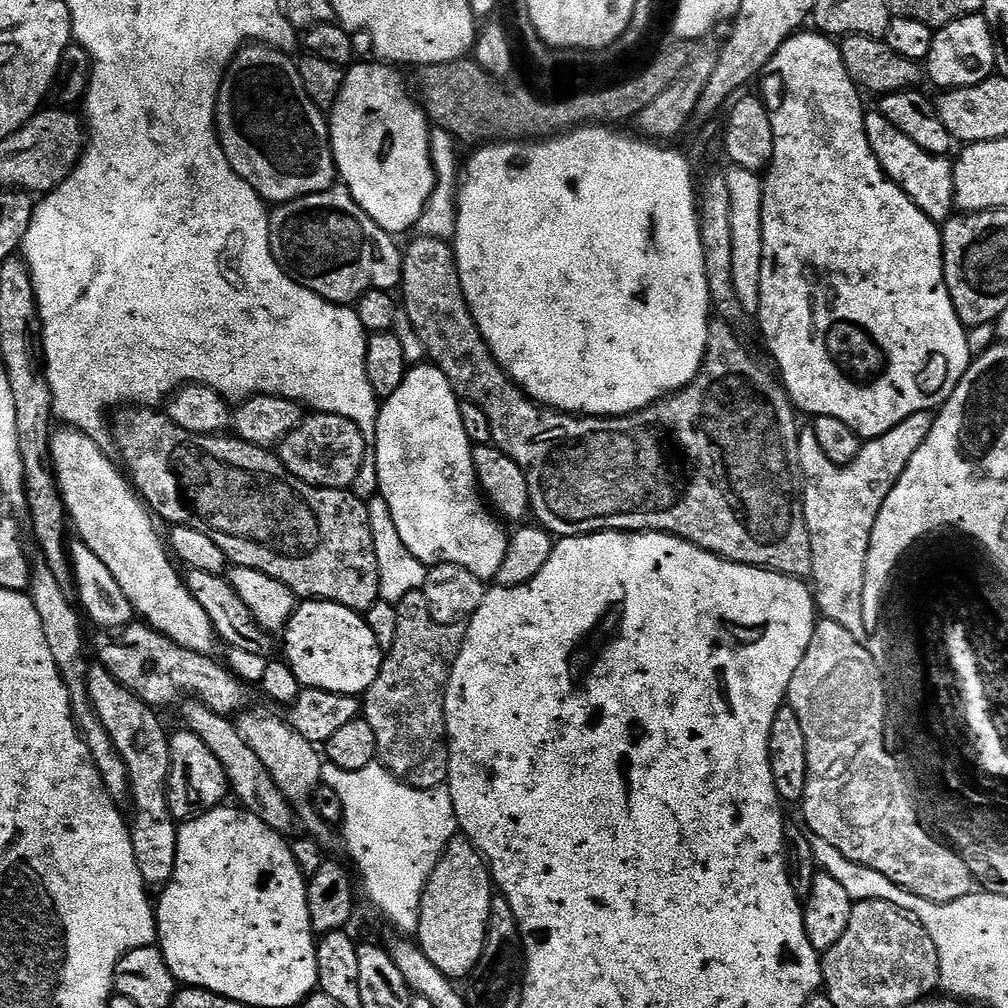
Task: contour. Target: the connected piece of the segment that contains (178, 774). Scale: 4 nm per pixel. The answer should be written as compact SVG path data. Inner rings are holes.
M181 730L173 731L168 738L170 746L170 770L168 771L168 805L170 814L178 822L191 820L193 816L201 816L203 812L211 812L213 808L219 808L230 796L228 775L218 762L218 758L198 734Z

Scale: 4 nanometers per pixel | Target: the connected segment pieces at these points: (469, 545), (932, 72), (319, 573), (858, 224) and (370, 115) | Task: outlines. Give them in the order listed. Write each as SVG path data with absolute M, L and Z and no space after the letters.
M421 362L409 367L402 386L398 386L398 390L394 390L394 394L390 394L381 403L380 413L378 414L378 430L374 441L374 460L376 456L376 480L380 483L379 495L390 506L390 514L394 518L394 526L398 526L398 534L402 534L402 542L406 542L406 550L410 550L410 554L414 554L414 558L418 558L425 566L457 564L466 570L470 570L470 574L474 574L479 580L492 582L495 581L498 569L502 566L502 558L506 558L510 532L509 529L503 528L505 525L494 515L481 493L480 485L476 482L474 458L472 457L473 447L468 441L466 430L462 430L460 400L450 386L446 374L442 374L442 370L438 370L436 365L431 362Z
M983 15L963 16L933 35L930 54L926 61L926 76L937 84L937 89L969 88L988 79L996 68L996 44L990 26Z
M136 406L124 411L114 420L114 440L120 443L123 467L145 505L161 521L202 530L202 534L222 546L235 567L270 574L270 578L278 578L278 582L290 586L298 598L333 600L361 614L380 599L378 558L374 554L368 506L355 496L355 491L318 488L302 482L302 478L294 478L286 470L275 451L247 444L232 434L199 436L187 432L155 407Z
M815 30L797 31L789 36L788 41L774 54L774 58L764 67L764 93L762 99L770 114L770 126L774 130L774 154L763 173L764 193L762 194L762 298L760 299L760 332L764 335L764 344L776 363L778 379L788 392L793 405L801 413L809 412L809 417L825 416L839 418L854 430L861 441L873 440L886 430L894 430L898 422L906 422L910 414L932 412L939 409L954 394L958 382L972 365L968 334L964 323L950 302L948 287L944 281L944 241L941 229L895 182L889 180L882 170L870 142L866 138L864 118L866 107L860 101L861 89L850 78L842 62L840 45Z
M356 62L345 71L342 90L338 94L334 106L330 109L328 139L332 142L332 153L336 159L336 171L339 179L342 181L343 187L347 188L348 193L354 198L354 202L358 202L358 206L362 206L362 210L366 210L366 214L370 214L370 218L374 218L374 222L378 222L378 226L382 226L382 230L399 234L399 232L408 232L411 228L415 229L419 225L422 214L426 210L426 202L430 198L430 194L437 191L438 173L435 166L432 165L432 142L434 136L433 133L428 133L428 128L430 129L428 113L424 111L423 107L415 99L412 101L408 97L408 88L404 85L403 78L396 73L399 71L384 62L371 63L359 64L359 62Z

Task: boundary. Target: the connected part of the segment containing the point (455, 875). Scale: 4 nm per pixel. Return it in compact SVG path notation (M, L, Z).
M458 834L446 846L438 866L430 874L420 903L420 925L416 927L420 949L453 982L471 977L488 940L488 919L494 895L492 873L467 836Z

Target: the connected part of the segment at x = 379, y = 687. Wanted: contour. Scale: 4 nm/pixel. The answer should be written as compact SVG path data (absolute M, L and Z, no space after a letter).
M422 590L406 594L406 598L398 601L396 613L398 614L398 634L394 637L394 646L387 649L386 655L383 657L378 678L368 687L368 691L363 693L362 716L363 719L370 722L370 726L374 726L374 738L378 738L376 755L379 763L383 764L396 779L401 780L403 784L408 784L412 788L439 788L448 783L448 727L446 726L446 714L444 713L444 691L448 685L456 655L460 653L462 632L459 627L451 624L434 622L434 614L430 614L430 602L426 602L426 594Z

